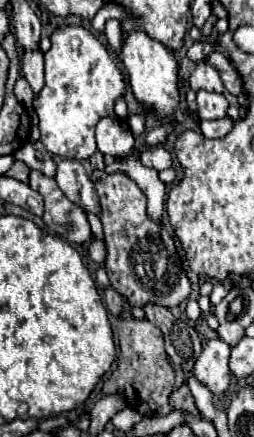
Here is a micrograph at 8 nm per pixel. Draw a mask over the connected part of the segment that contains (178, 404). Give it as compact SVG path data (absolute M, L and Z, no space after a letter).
M186 382L170 394L170 406L172 406L172 410L180 410L180 412L186 412L186 414L198 416L196 402L194 402L194 398L192 398L190 388L188 388Z

